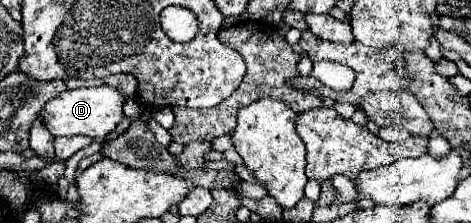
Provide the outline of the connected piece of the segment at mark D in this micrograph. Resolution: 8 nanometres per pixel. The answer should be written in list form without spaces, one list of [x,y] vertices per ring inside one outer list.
[[[112,85],[68,89],[46,103],[46,107],[40,111],[40,119],[44,121],[44,125],[50,129],[50,133],[54,137],[88,135],[88,137],[100,141],[108,133],[112,133],[116,129],[116,125],[126,117],[124,103],[126,103],[126,97],[122,97],[122,93]]]

